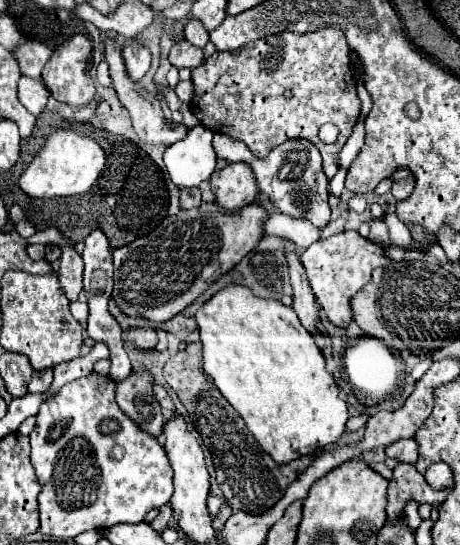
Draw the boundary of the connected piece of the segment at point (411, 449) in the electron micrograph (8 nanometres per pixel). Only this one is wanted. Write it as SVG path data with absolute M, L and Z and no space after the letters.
M400 439L389 445L385 452L399 462L414 464L418 458L418 444L414 439Z

